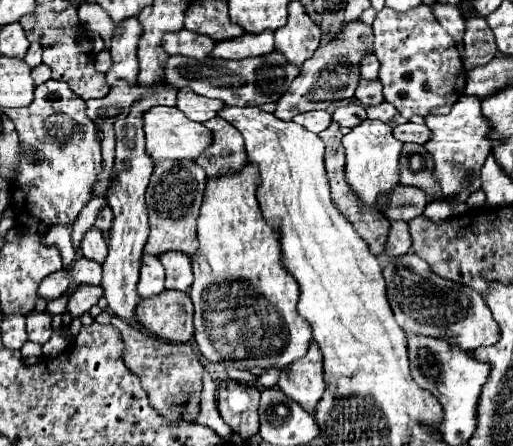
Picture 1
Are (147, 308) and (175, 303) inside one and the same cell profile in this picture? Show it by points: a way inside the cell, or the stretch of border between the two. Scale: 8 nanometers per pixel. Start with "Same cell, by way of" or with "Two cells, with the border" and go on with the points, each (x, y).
Same cell, by way of (153, 319)

